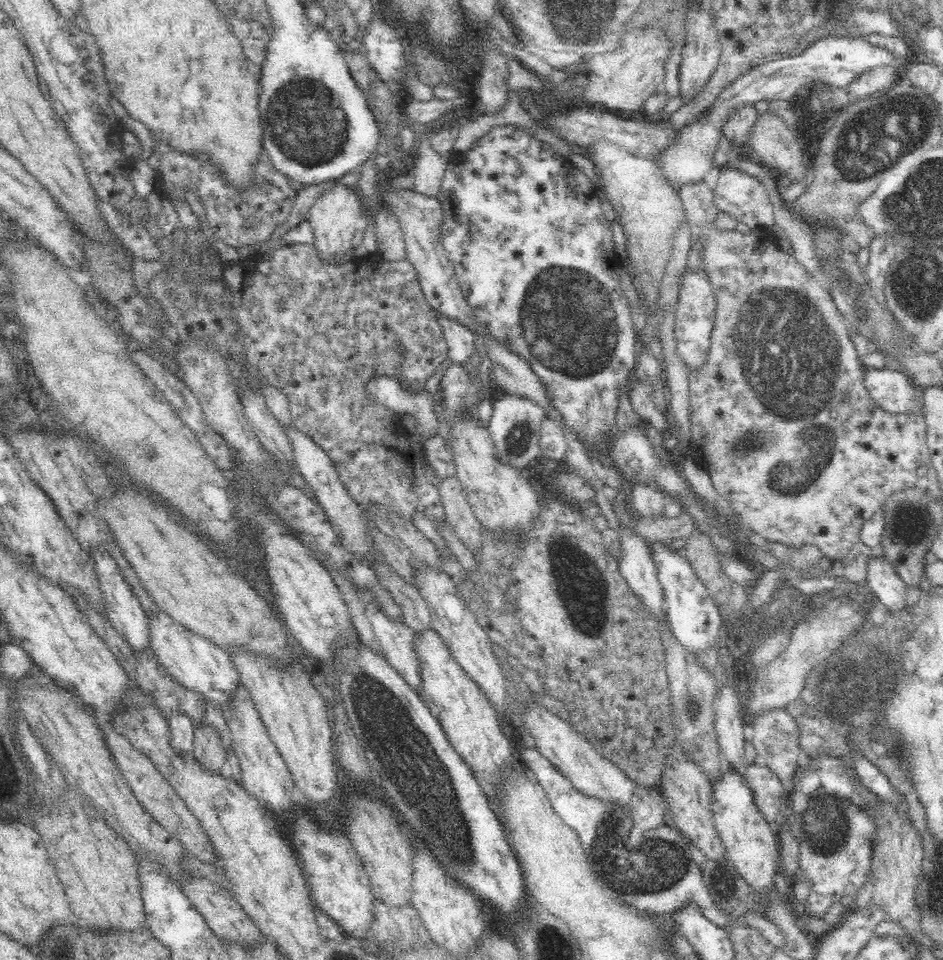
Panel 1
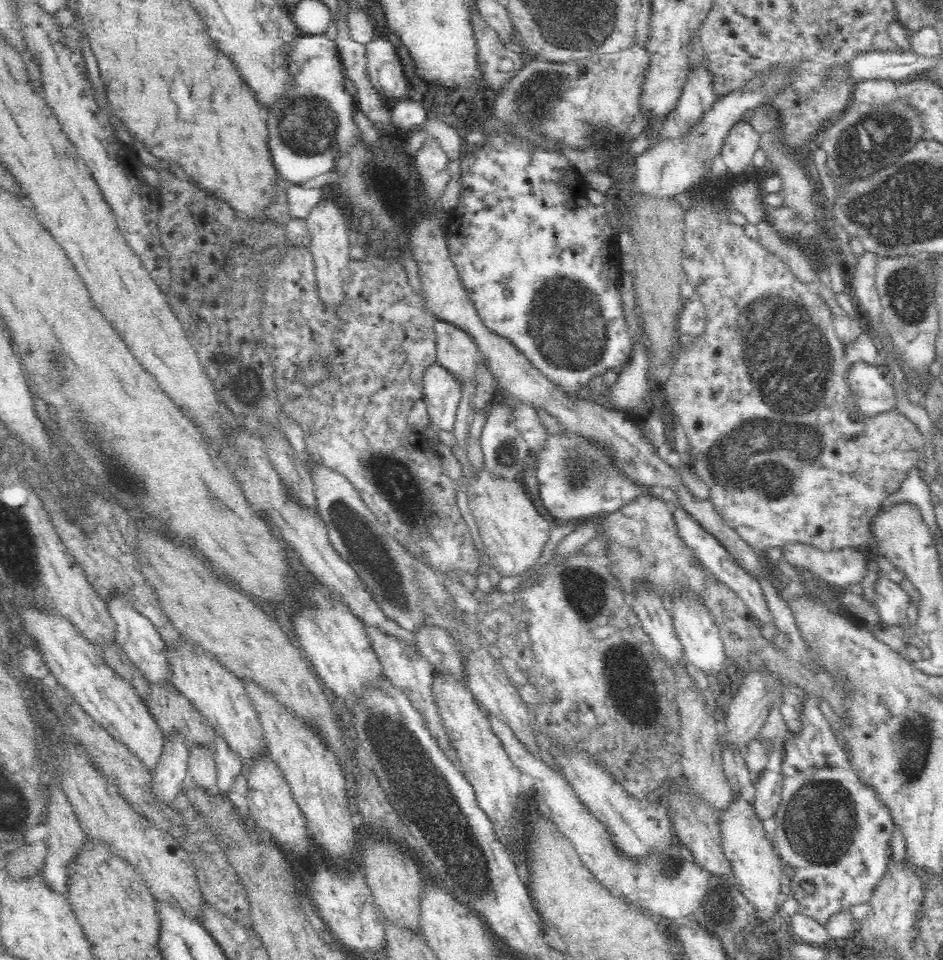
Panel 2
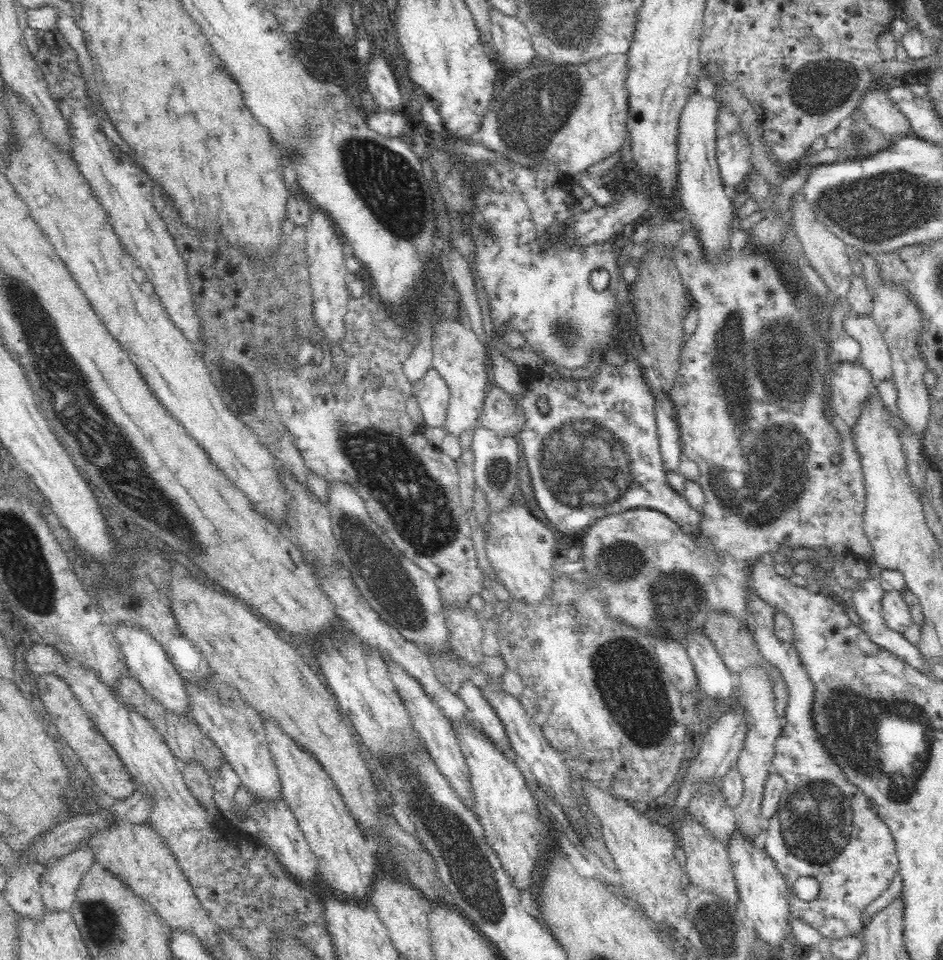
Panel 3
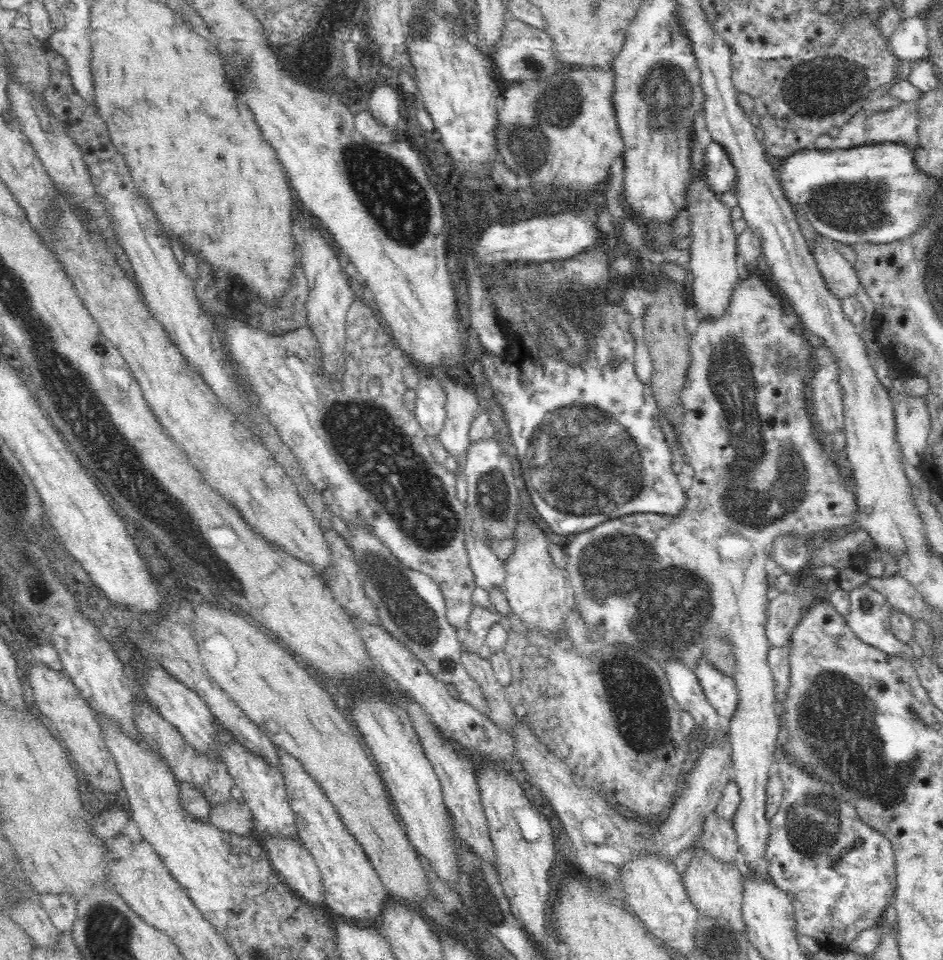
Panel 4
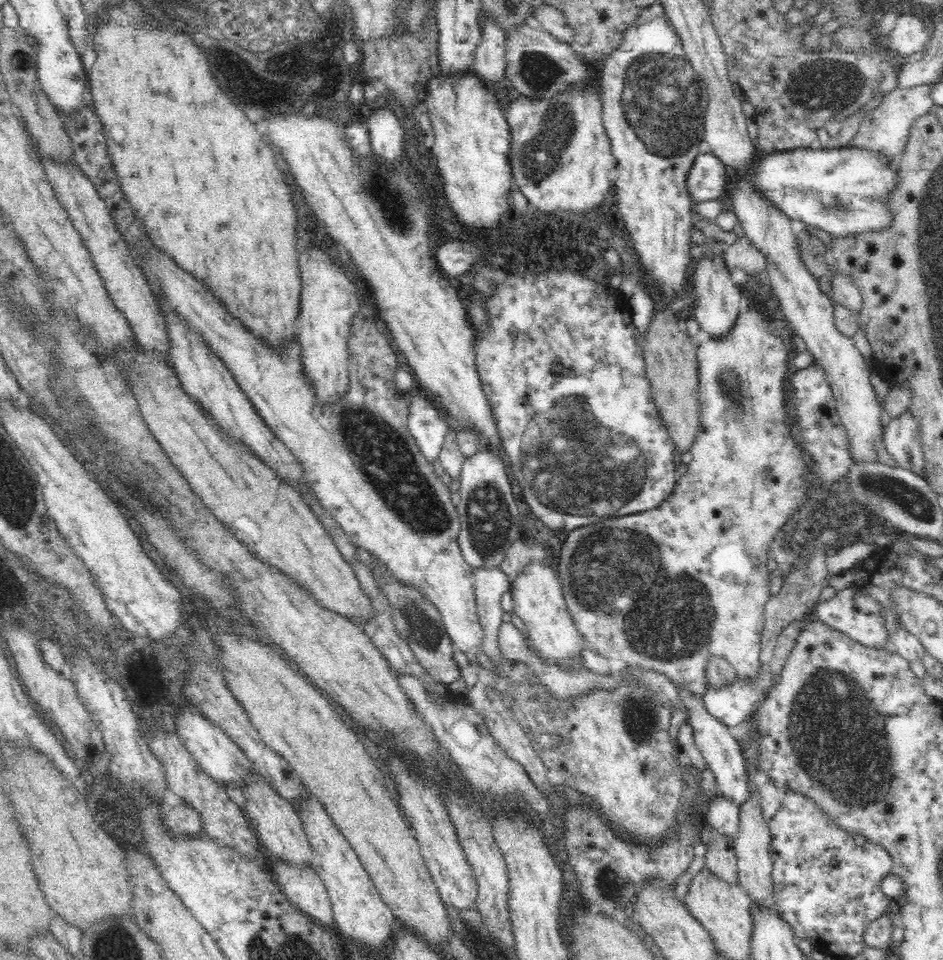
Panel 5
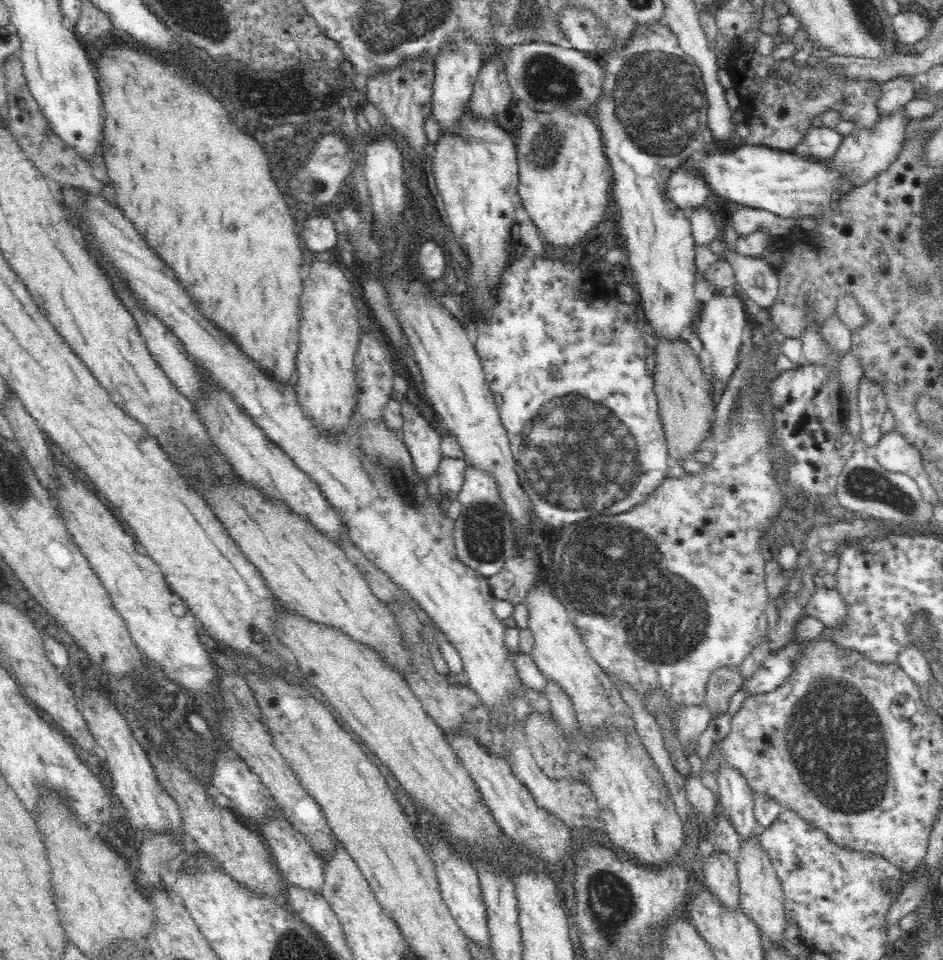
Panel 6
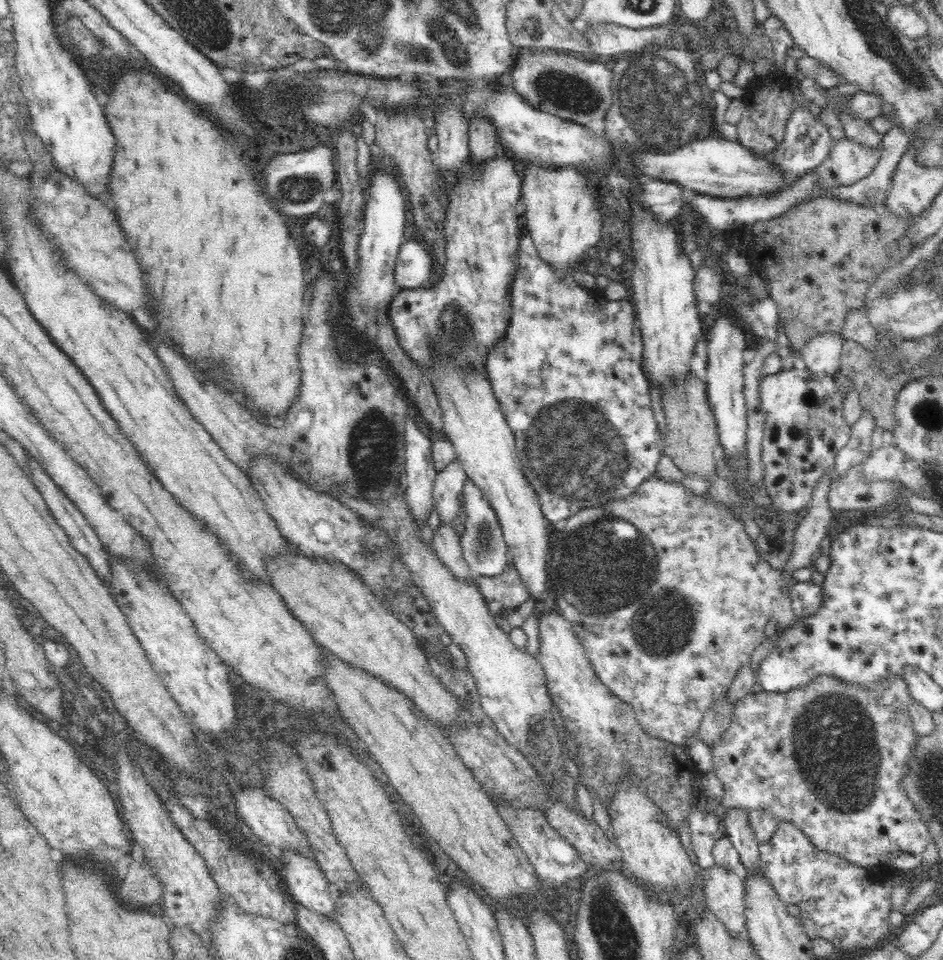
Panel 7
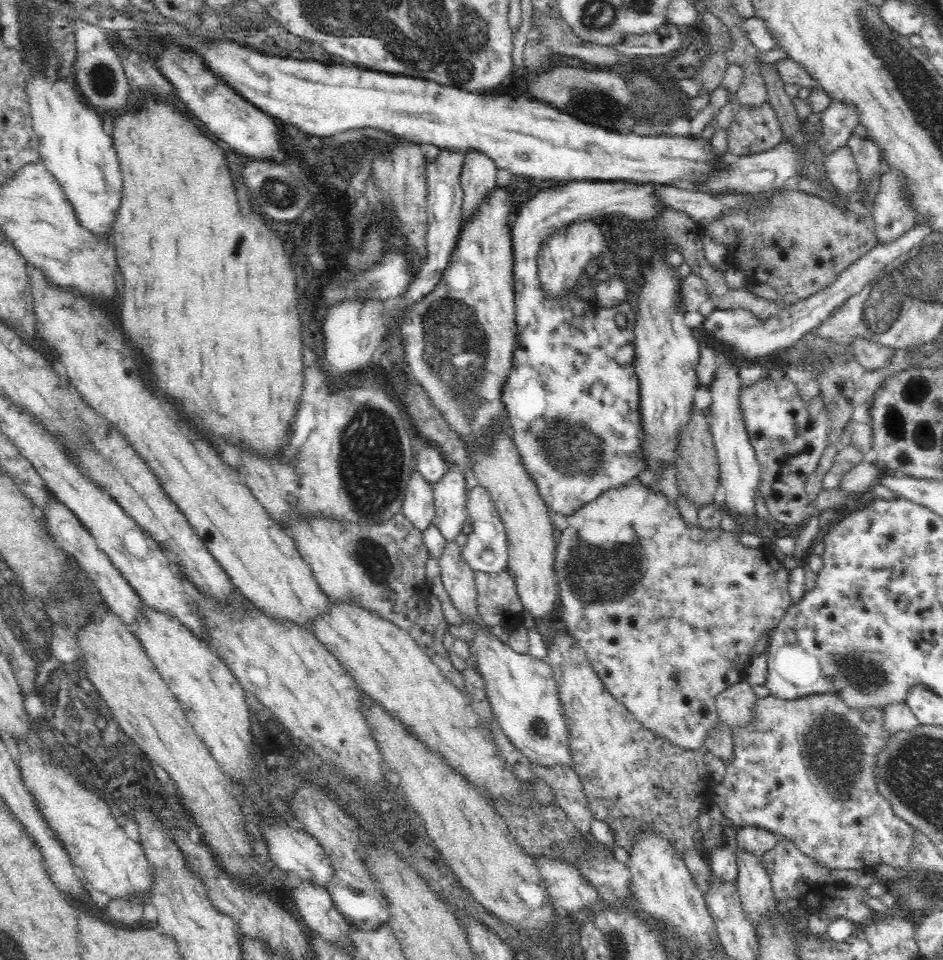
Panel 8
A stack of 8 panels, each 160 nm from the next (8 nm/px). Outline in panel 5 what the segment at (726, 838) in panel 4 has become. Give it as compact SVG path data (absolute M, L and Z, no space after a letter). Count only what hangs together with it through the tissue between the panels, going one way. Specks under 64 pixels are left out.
M716 832L711 842L706 845L705 865L729 880L739 880L737 869L737 856L735 853L735 837L725 832Z

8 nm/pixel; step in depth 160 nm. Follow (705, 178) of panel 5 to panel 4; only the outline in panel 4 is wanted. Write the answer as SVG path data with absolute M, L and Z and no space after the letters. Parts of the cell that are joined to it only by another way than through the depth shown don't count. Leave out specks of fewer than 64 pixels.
M713 140L708 144L706 163L710 186L718 193L718 197L721 198L726 192L733 191L737 186L738 170L728 149Z

